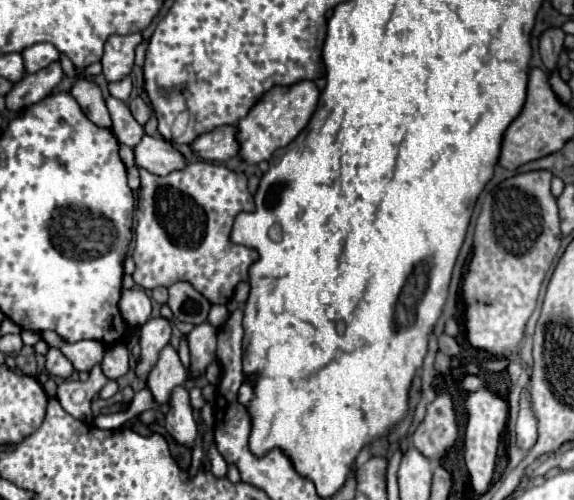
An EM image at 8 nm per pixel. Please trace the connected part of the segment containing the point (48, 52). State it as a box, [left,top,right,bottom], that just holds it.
[22,42,60,74]

